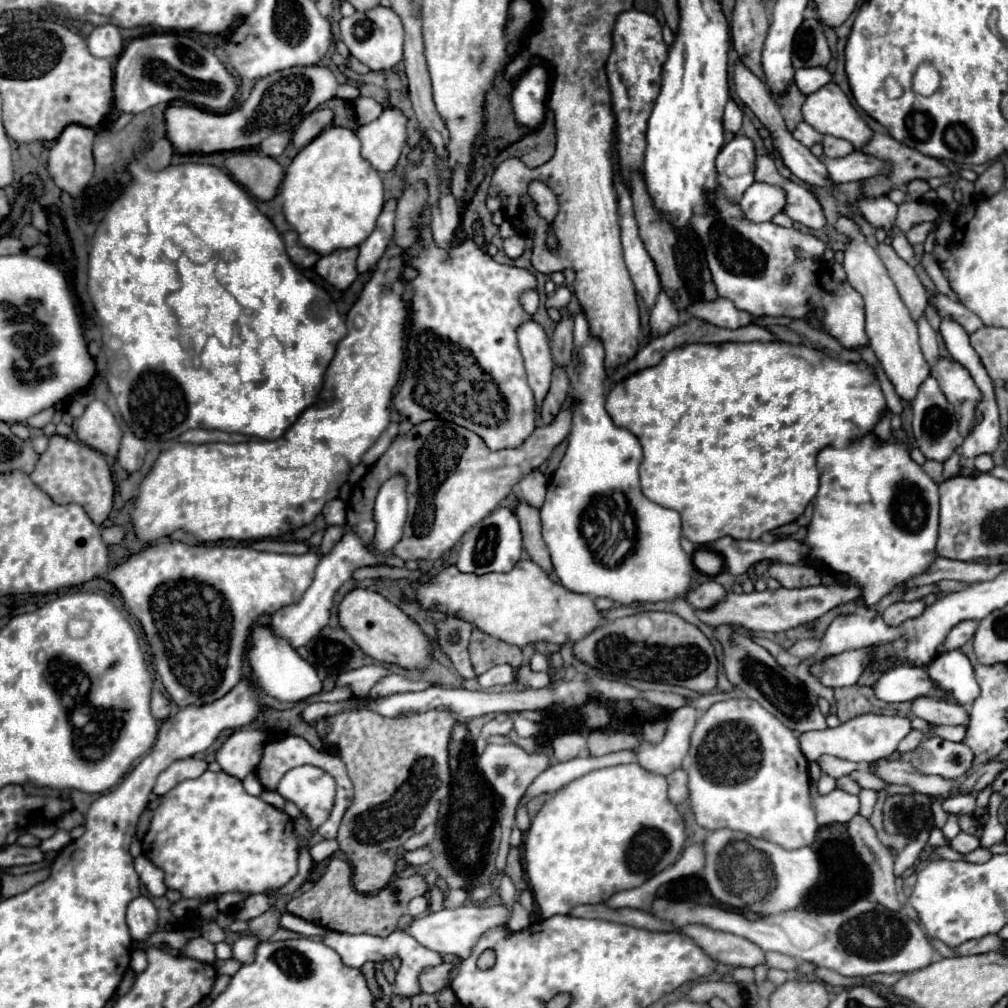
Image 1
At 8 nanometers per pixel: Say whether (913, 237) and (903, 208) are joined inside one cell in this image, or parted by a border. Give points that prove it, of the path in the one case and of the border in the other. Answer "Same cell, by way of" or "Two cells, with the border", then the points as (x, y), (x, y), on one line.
Two cells, with the border (906, 232), (911, 231), (912, 227), (915, 227), (920, 223), (925, 223), (928, 221), (937, 221)

